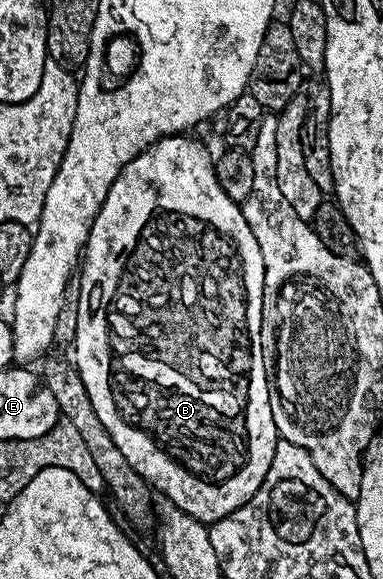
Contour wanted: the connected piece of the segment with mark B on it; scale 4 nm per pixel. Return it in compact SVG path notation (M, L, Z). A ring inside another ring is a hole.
M180 134L162 136L156 144L150 144L144 152L134 156L121 174L117 174L113 186L109 186L109 194L83 249L79 276L81 298L73 363L81 374L81 382L85 382L85 390L89 390L89 402L93 402L97 418L101 418L101 426L109 430L113 442L117 442L117 450L125 454L125 462L129 462L162 499L173 502L173 506L208 526L245 506L245 502L257 494L261 482L265 482L265 474L269 474L273 462L273 450L281 437L273 422L261 346L265 262L261 258L261 246L257 246L257 238L253 238L253 230L249 230L249 222L245 222L242 207L235 204L233 198L221 190L221 182L217 182L213 152L201 141L194 140L191 134Z

